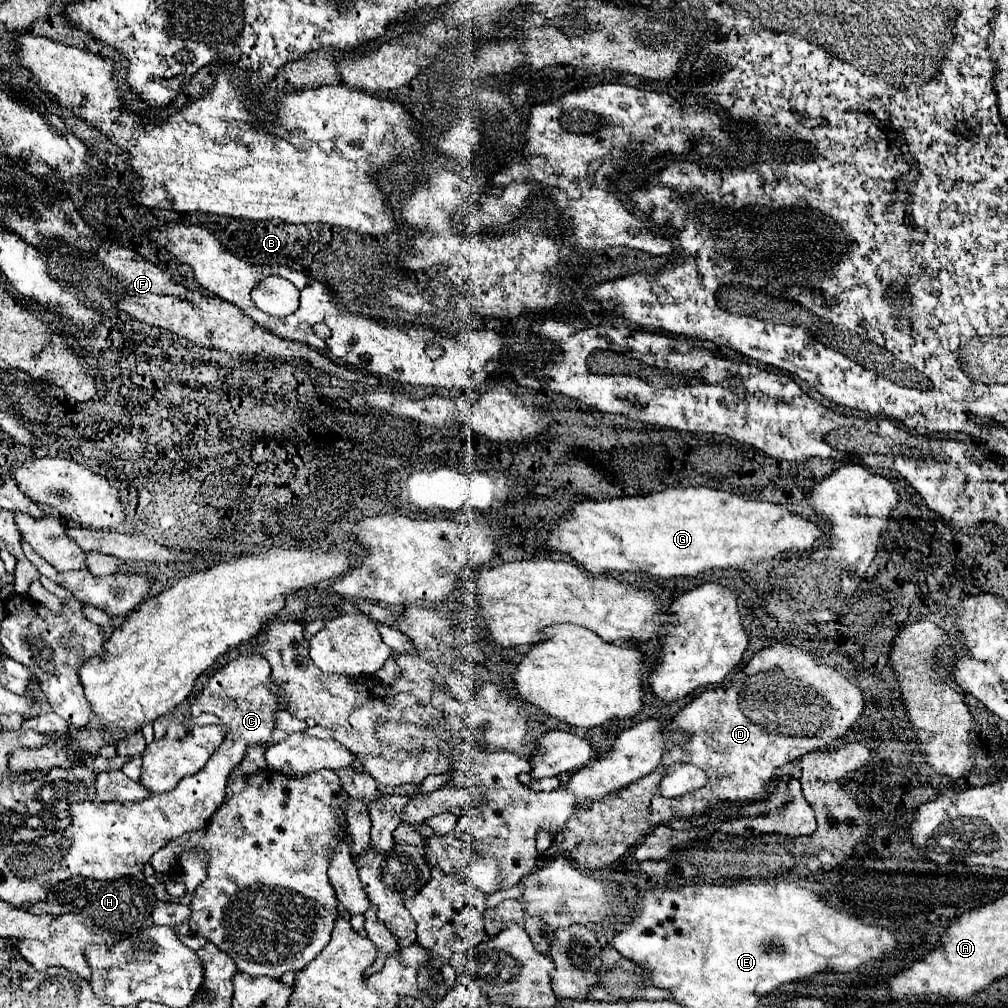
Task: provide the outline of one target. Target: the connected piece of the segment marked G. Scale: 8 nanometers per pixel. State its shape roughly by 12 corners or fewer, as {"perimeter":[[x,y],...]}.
{"perimeter":[[715,488],[585,500],[547,548],[591,574],[691,578],[823,530]]}

